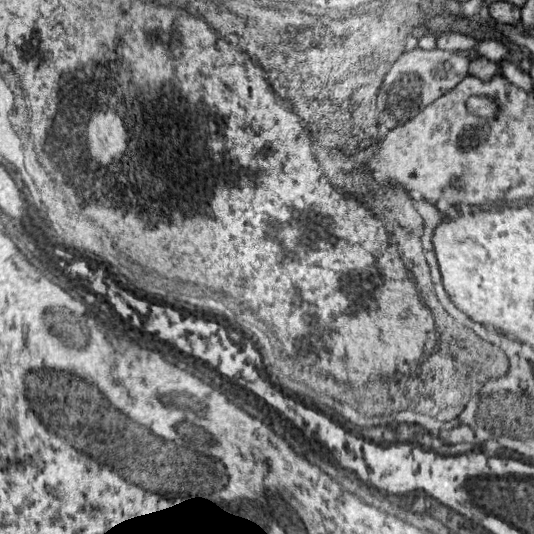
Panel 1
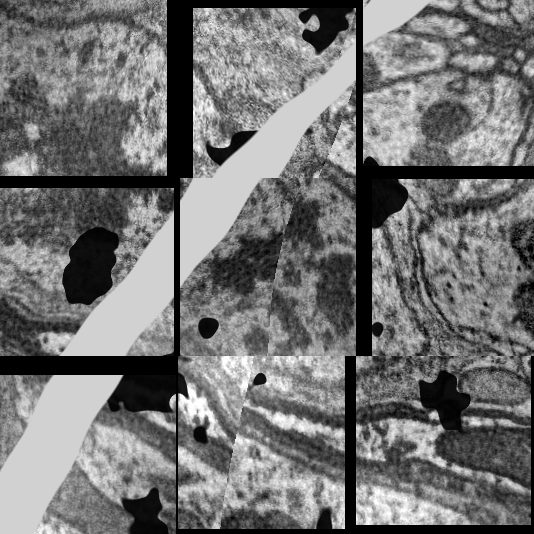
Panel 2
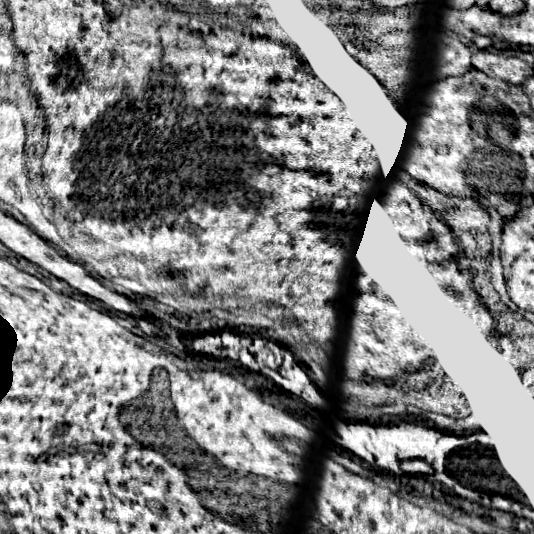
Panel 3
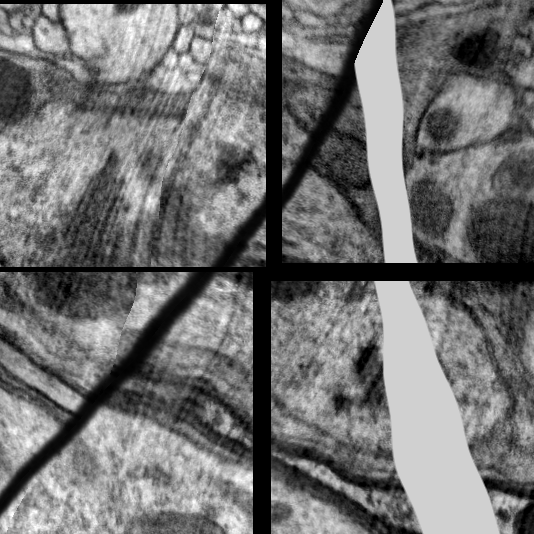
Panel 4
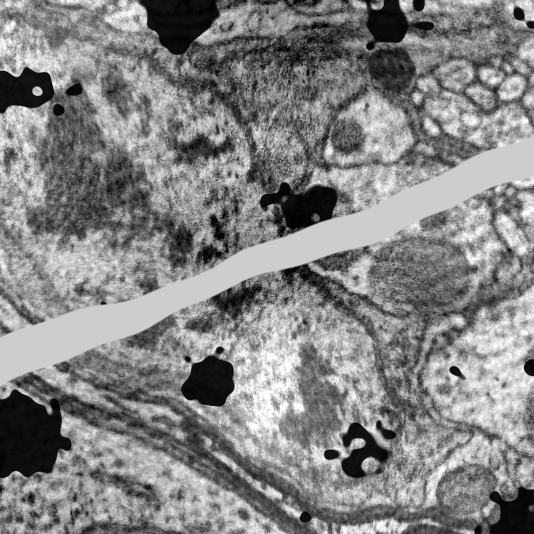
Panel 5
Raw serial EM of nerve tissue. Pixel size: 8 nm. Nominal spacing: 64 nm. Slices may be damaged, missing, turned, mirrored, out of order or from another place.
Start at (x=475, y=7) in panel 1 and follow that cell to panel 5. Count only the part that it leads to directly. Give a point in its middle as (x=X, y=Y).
(x=429, y=86)

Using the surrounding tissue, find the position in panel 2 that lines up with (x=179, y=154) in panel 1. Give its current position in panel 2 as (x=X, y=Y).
(x=95, y=168)

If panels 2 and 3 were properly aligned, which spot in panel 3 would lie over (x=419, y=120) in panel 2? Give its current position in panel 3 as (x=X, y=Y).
(x=469, y=121)

